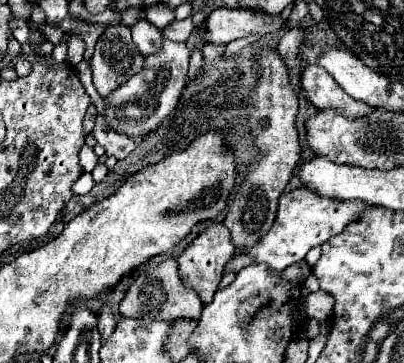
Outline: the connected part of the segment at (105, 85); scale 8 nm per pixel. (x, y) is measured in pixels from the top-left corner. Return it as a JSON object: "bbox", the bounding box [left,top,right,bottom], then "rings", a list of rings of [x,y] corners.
{"bbox":[90,27,142,97],"rings":[[[108,27],[94,49],[90,59],[94,87],[102,97],[110,97],[124,81],[142,69],[142,53],[130,37],[130,27]]]}

